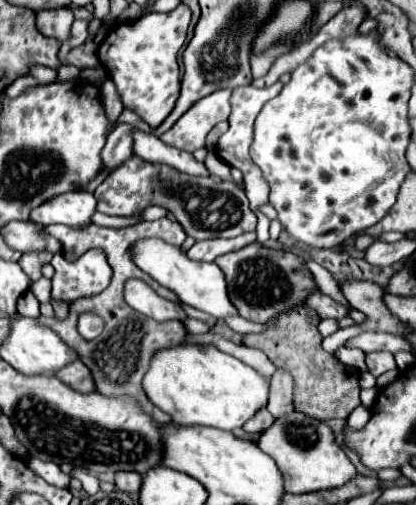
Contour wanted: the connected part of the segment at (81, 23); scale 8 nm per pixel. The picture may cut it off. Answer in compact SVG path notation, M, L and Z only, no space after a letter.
M76 19L74 25L72 25L72 37L63 43L59 51L58 58L60 64L67 65L65 58L70 49L80 47L86 39L88 39L88 21L84 21L84 19Z

